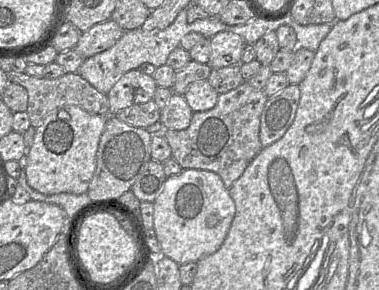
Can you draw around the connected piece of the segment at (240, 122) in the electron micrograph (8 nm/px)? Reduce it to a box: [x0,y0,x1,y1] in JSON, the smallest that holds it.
[162,82,267,189]

